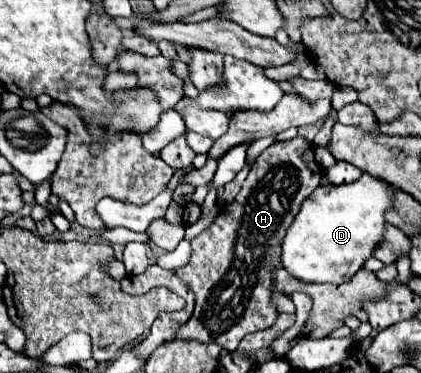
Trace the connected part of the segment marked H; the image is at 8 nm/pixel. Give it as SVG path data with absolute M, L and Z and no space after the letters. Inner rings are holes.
M296 136L294 140L286 142L274 142L256 158L236 200L230 206L224 206L216 216L216 220L212 222L212 226L190 242L192 244L190 262L174 270L178 278L186 282L186 286L192 286L196 296L196 308L190 320L182 328L178 328L178 334L172 340L196 340L202 344L218 344L228 352L234 352L238 342L246 334L270 328L274 324L278 312L270 304L270 294L272 294L274 270L280 264L280 244L286 236L288 226L298 214L302 202L314 192L316 186L321 184L323 175L320 174L323 173L324 170L318 166L314 158L314 146L302 136Z

